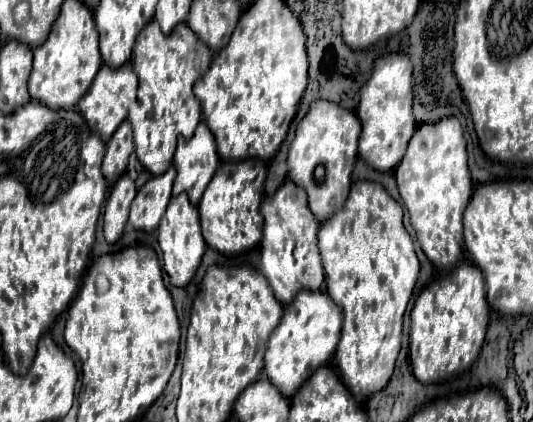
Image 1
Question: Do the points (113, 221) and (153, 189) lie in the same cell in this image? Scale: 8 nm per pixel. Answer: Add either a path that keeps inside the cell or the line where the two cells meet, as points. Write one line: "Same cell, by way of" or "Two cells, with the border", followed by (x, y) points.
Two cells, with the border (128, 228), (128, 214), (130, 211), (130, 206), (132, 205), (134, 198), (136, 197), (137, 191)

